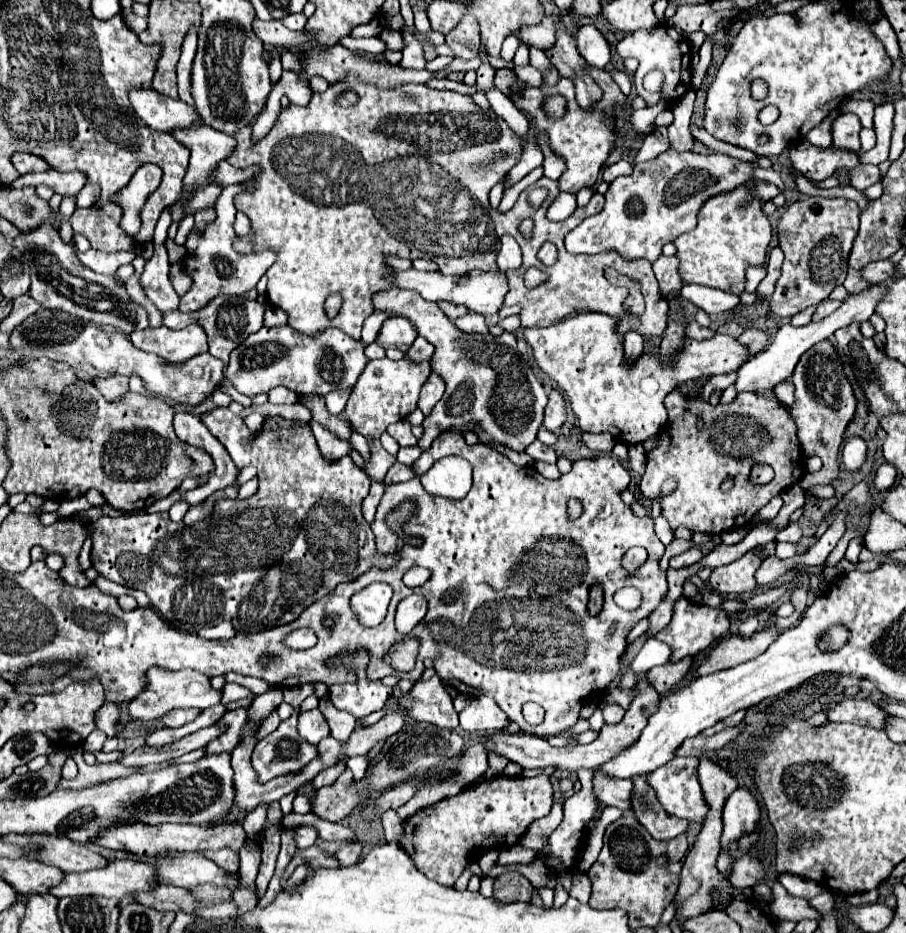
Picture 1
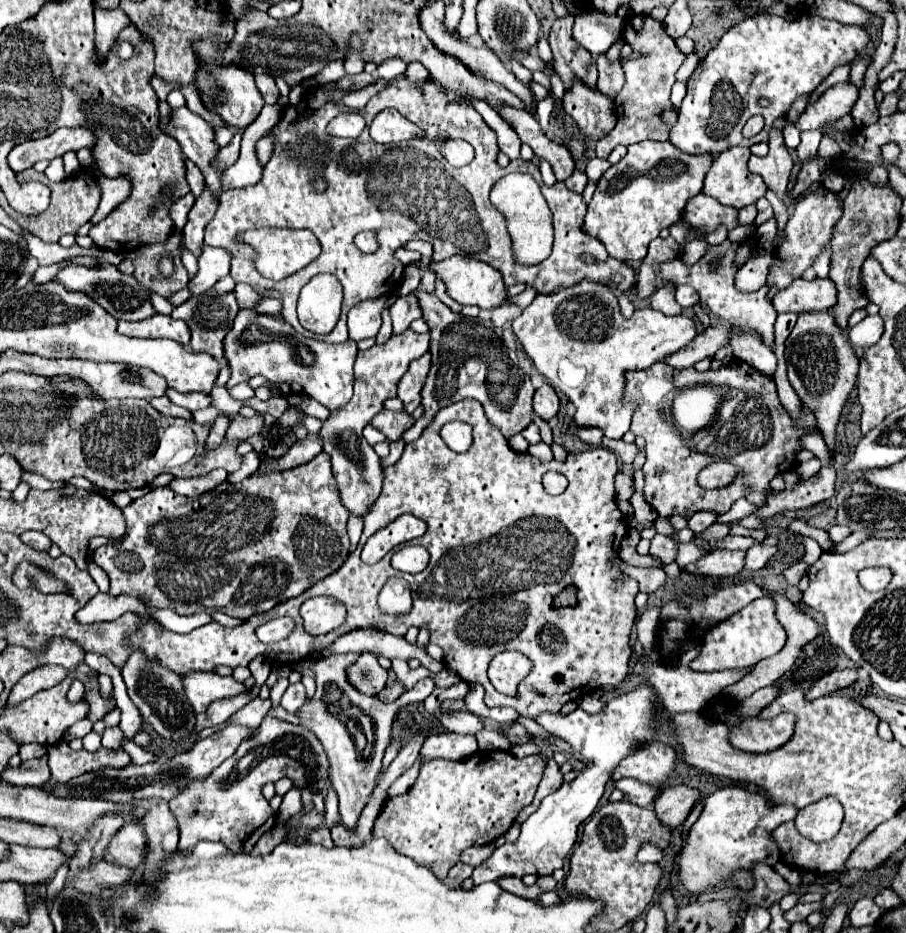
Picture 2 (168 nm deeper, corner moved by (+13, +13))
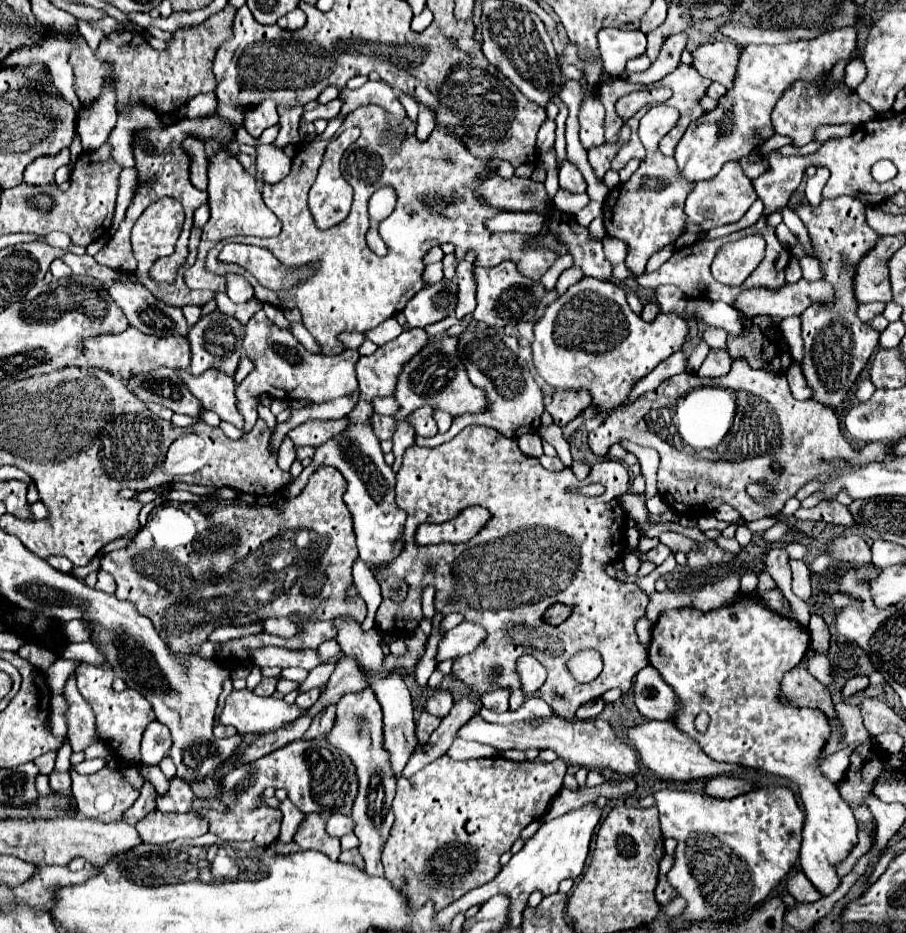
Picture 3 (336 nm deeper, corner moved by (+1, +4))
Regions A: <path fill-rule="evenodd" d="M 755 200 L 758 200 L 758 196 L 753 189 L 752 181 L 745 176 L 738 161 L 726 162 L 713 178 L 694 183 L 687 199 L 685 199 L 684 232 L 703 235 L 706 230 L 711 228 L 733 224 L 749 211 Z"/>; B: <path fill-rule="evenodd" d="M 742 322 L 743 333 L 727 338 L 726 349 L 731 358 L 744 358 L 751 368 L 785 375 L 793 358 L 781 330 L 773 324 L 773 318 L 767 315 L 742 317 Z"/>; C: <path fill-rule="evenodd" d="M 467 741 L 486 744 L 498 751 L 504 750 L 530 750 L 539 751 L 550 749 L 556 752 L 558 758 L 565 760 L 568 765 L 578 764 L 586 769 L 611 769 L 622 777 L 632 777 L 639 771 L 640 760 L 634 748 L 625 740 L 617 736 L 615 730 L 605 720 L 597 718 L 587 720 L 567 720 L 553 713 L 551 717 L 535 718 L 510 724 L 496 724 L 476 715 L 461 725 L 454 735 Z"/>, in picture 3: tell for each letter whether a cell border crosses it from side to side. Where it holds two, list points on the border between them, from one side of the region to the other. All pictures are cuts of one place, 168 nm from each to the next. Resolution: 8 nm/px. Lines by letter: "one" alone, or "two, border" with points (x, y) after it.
A: one
B: one
C: one

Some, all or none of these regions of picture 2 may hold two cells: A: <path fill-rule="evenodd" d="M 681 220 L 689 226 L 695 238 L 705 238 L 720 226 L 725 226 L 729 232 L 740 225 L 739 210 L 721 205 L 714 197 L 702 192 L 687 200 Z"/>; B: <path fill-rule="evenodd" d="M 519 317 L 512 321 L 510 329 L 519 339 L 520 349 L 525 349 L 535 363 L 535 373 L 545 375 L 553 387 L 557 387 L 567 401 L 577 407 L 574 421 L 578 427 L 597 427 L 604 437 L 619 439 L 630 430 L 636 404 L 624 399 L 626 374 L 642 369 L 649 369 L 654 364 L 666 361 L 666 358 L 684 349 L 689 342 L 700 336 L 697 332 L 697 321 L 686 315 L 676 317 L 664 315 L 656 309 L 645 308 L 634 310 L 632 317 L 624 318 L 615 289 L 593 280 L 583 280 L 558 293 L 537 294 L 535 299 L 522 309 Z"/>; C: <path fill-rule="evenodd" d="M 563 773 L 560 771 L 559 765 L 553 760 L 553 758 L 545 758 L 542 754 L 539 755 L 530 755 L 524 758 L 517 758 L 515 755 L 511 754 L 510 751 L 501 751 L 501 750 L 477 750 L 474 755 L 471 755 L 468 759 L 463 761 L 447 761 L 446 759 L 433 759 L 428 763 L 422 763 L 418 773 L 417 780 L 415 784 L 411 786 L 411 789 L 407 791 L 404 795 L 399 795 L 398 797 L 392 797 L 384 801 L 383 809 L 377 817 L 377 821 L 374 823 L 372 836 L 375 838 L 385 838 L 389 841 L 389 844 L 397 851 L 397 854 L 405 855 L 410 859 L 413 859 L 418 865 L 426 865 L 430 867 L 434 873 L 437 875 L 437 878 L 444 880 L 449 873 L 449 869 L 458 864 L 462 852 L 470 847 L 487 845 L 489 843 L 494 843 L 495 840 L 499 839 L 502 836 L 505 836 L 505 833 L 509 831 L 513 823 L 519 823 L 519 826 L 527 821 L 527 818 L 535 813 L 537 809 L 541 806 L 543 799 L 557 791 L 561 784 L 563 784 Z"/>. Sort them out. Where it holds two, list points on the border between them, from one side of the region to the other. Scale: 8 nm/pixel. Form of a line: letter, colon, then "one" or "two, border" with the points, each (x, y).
A: one
B: one
C: two, border (545, 758), (542, 776), (534, 796), (516, 815), (515, 821)

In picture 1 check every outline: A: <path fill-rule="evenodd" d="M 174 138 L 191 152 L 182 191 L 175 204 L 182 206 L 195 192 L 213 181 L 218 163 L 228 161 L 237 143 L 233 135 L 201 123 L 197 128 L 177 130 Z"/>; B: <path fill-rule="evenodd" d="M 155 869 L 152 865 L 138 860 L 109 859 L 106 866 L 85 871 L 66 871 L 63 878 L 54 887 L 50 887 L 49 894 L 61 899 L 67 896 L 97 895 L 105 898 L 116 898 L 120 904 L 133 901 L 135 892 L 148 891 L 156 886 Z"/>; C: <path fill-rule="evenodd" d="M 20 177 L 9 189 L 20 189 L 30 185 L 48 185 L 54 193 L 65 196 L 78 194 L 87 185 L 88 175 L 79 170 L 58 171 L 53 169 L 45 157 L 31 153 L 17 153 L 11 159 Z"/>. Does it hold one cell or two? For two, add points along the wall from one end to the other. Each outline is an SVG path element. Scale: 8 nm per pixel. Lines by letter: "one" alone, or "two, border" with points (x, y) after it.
A: one
B: one
C: two, border (53, 169), (37, 172), (21, 175)

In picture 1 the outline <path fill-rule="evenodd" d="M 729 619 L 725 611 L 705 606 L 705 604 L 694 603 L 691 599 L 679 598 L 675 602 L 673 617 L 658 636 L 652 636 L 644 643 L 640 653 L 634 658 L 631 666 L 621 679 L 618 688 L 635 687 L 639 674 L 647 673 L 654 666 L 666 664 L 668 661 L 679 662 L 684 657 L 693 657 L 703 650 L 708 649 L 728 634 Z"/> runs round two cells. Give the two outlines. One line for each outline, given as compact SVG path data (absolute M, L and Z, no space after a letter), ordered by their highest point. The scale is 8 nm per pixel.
M681 597L675 602L670 623L658 633L658 639L667 642L672 648L670 661L679 662L684 657L693 657L717 643L721 637L728 634L729 622L725 611Z
M652 636L644 643L644 647L634 658L618 688L634 688L639 674L649 672L654 666L666 664L670 661L671 655L672 648L668 643L658 639L658 636Z

